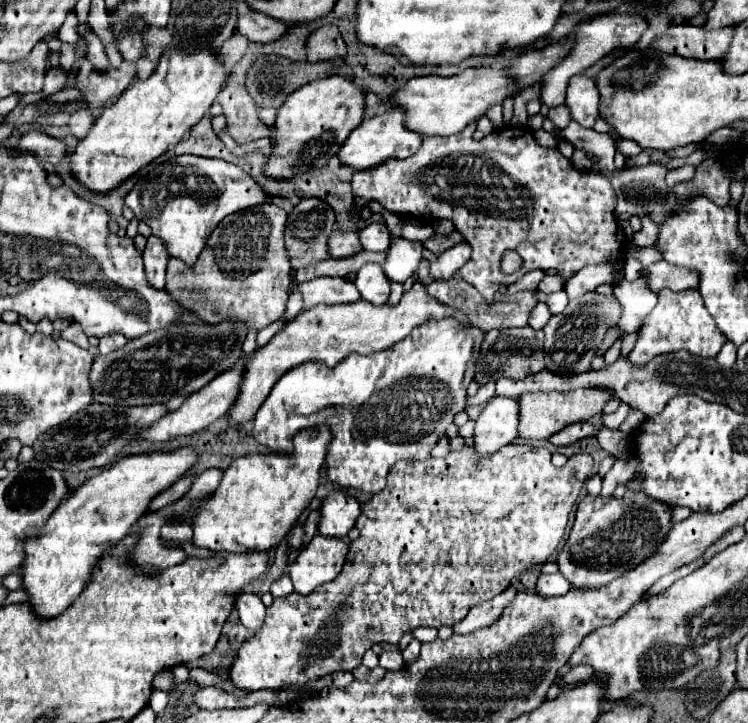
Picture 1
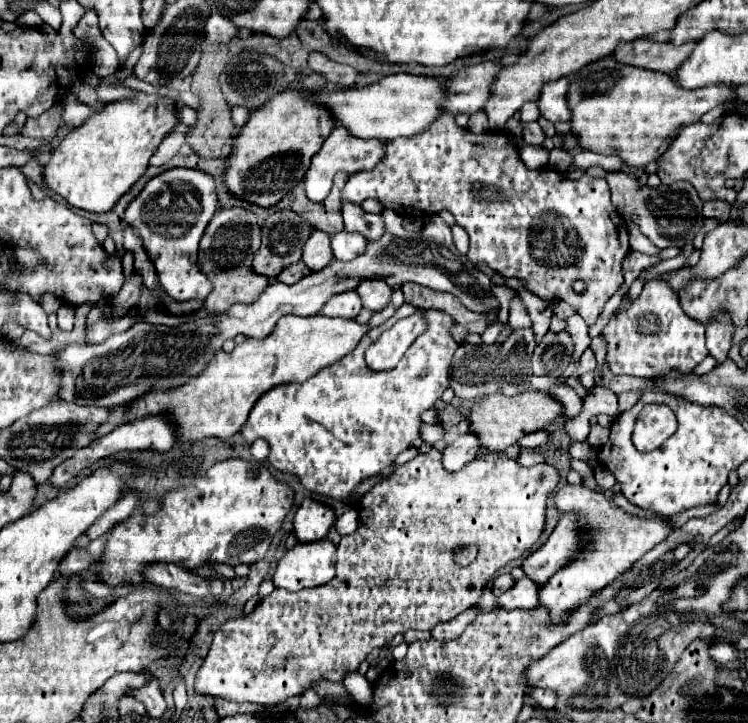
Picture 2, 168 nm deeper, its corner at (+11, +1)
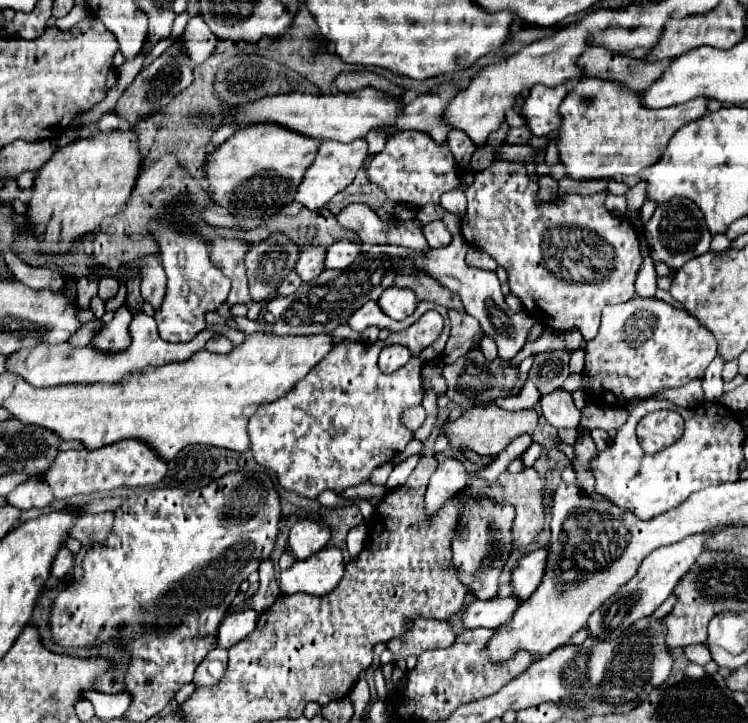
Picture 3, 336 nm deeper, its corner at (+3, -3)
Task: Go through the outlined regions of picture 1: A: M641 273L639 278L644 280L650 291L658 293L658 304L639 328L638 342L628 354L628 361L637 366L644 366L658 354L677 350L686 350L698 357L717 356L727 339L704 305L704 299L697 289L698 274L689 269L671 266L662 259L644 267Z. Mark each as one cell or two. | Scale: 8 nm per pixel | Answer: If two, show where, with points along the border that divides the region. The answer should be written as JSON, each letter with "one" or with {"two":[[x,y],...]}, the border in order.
{"A":{"two":[[696,289],[690,287],[674,291],[664,288],[658,293]]}}

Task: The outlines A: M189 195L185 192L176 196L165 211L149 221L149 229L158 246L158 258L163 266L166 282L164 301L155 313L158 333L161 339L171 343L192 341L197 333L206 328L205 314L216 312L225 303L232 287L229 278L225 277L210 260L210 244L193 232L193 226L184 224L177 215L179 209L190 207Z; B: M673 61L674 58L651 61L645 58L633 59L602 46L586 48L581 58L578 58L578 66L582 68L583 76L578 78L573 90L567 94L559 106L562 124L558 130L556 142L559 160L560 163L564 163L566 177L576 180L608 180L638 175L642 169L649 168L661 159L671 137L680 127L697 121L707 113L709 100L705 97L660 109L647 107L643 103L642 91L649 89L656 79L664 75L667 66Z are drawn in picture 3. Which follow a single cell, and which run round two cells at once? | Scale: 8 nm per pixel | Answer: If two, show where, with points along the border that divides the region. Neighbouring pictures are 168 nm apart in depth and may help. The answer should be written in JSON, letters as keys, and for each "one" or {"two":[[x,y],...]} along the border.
{"A":"one","B":{"two":[[583,75],[615,80],[623,83],[633,91],[641,92]]}}

